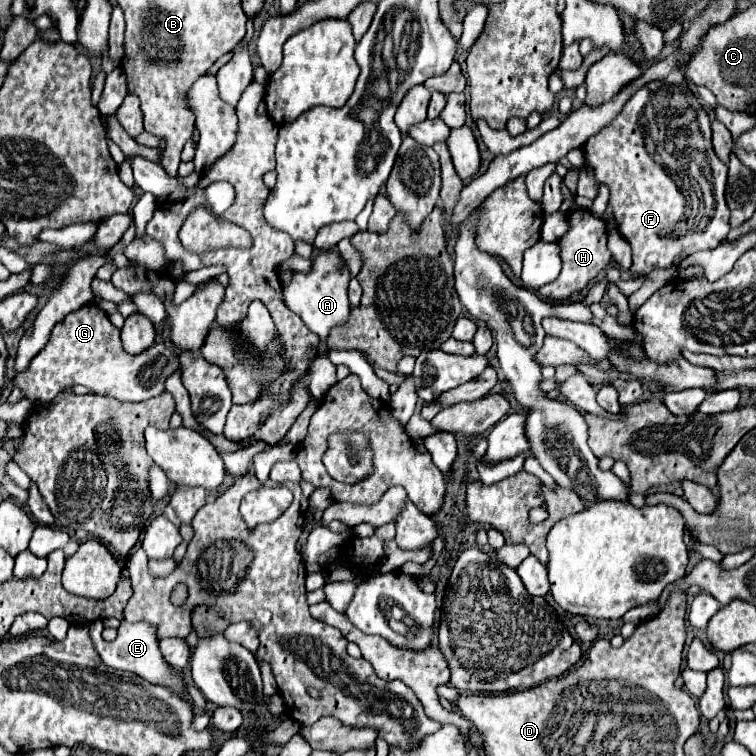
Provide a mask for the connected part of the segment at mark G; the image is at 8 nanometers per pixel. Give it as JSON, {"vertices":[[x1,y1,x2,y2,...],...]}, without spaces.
{"vertices":[[90,302,54,326,48,344,32,358,32,364,28,364,20,376,14,376,12,384,18,386,34,406,50,402,62,388,74,384,82,384,100,396,142,402,162,394,166,378,178,368,178,356,162,342,152,344,142,354,126,354,120,344,118,328,108,320,104,310]]}

